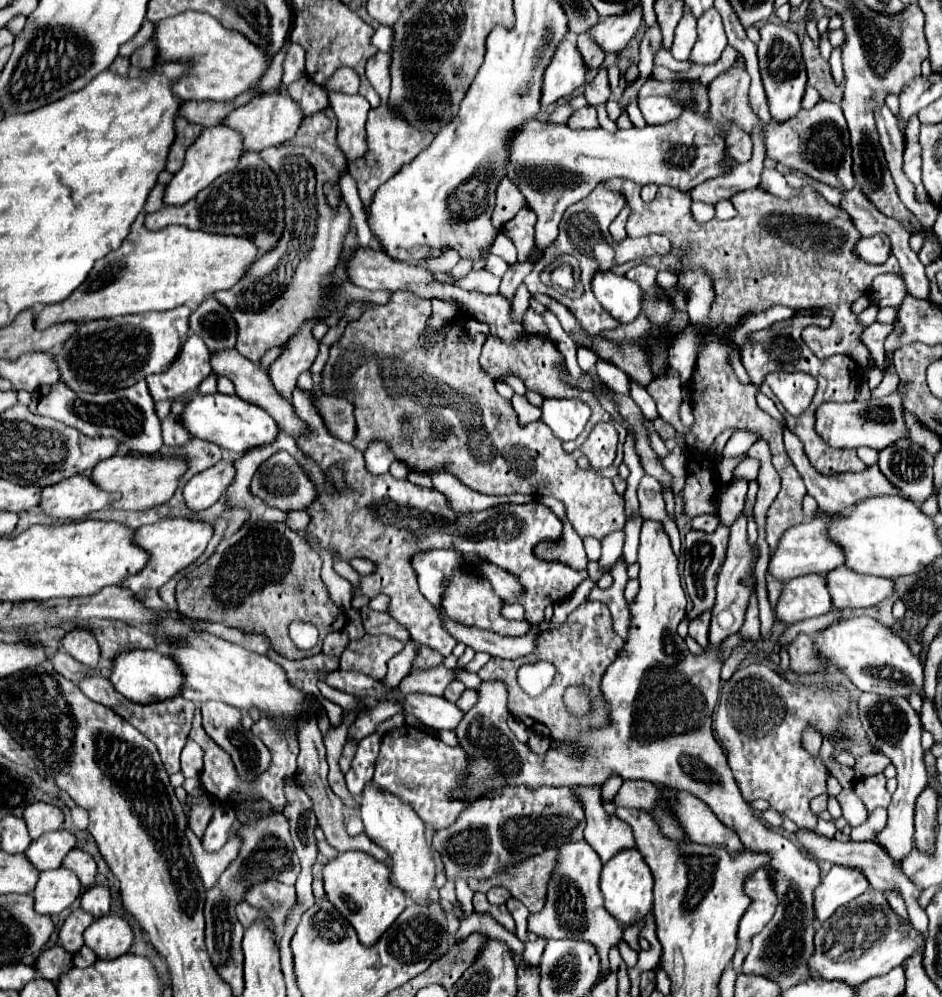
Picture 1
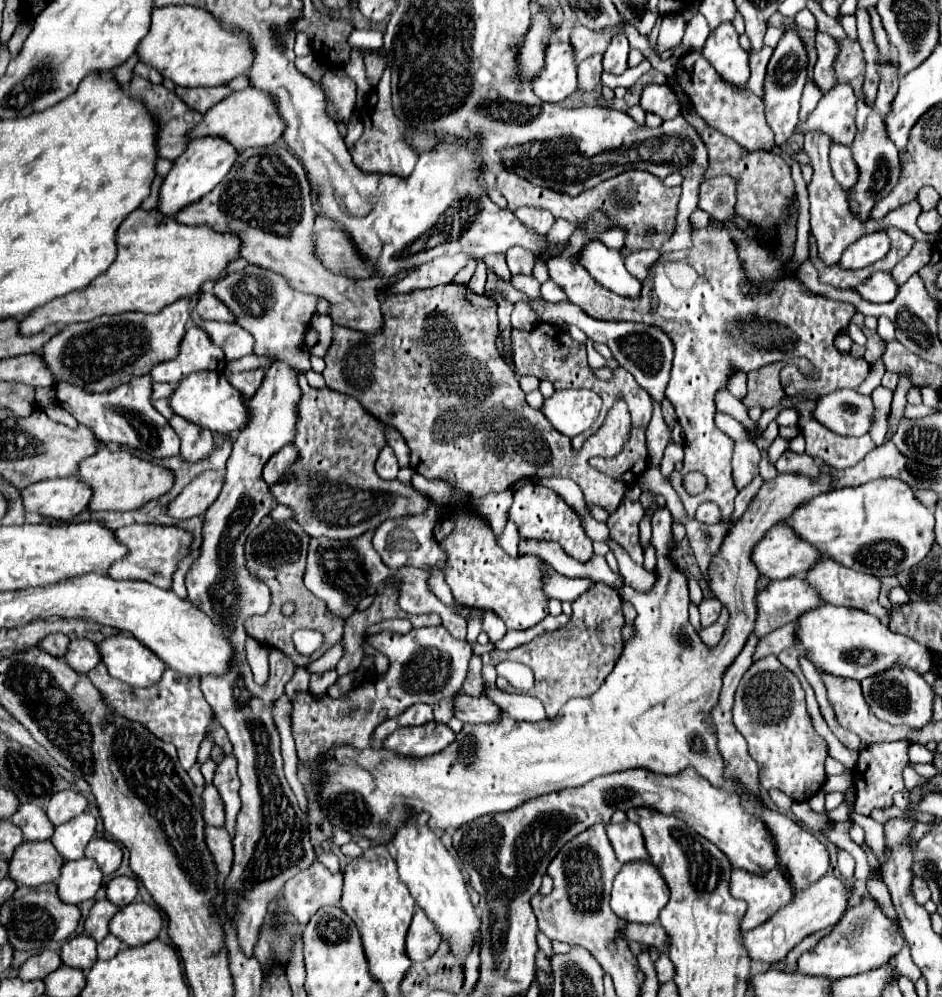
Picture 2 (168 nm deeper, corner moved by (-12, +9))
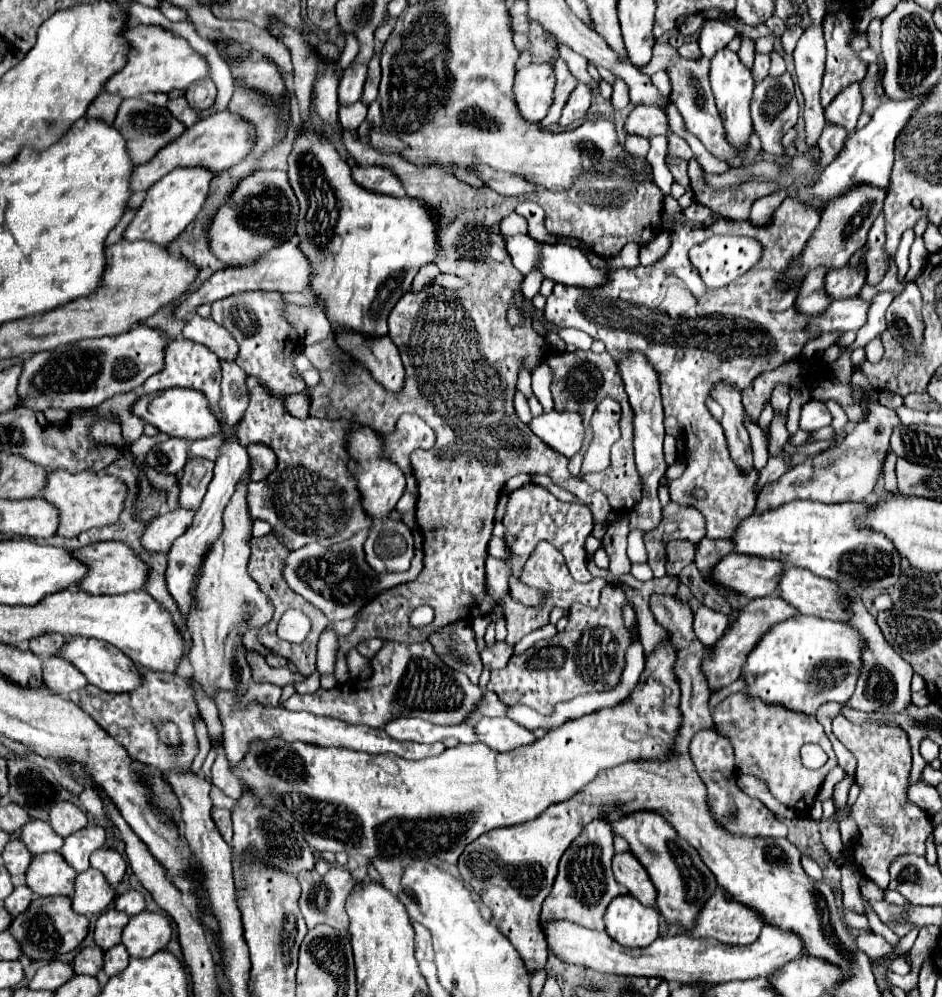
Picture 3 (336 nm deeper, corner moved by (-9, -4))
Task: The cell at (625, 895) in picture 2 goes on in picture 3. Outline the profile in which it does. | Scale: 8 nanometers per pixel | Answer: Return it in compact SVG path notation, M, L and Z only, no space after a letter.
M621 894L611 900L605 912L607 934L619 944L641 948L649 946L659 936L659 912L643 906L631 894Z

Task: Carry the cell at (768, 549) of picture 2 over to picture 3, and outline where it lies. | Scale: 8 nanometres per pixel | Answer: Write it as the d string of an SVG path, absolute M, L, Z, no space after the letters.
M731 552L713 568L713 582L721 584L725 588L737 590L739 594L743 594L747 598L761 598L761 596L769 596L769 594L777 592L783 572L785 572L785 562L781 562L781 560L769 560L769 558L757 558L757 556L749 556L749 554Z

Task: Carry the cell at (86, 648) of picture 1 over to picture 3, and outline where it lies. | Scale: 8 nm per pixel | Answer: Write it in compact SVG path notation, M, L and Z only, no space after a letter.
M59 656L43 660L43 678L53 694L69 694L89 684L71 662Z

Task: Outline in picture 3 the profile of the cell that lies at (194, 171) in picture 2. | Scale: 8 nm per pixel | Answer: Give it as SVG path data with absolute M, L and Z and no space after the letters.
M189 166L189 168L175 168L161 180L157 180L149 190L143 206L137 210L133 222L125 230L123 238L131 240L149 240L159 246L167 246L173 242L199 214L207 192L209 192L209 182L213 180L213 172L203 166Z

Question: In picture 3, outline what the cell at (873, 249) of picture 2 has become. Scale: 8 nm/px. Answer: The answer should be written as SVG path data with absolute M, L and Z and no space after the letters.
M859 262L857 266L843 266L837 270L831 270L825 278L825 290L833 300L841 300L841 298L851 298L857 296L861 286L865 284L867 278L867 268L865 262Z

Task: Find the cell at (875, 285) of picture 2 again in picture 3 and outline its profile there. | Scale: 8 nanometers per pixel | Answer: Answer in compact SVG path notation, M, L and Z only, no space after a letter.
M857 296L835 300L819 318L813 320L813 328L819 332L859 330L867 322L869 308L871 308L871 302Z

